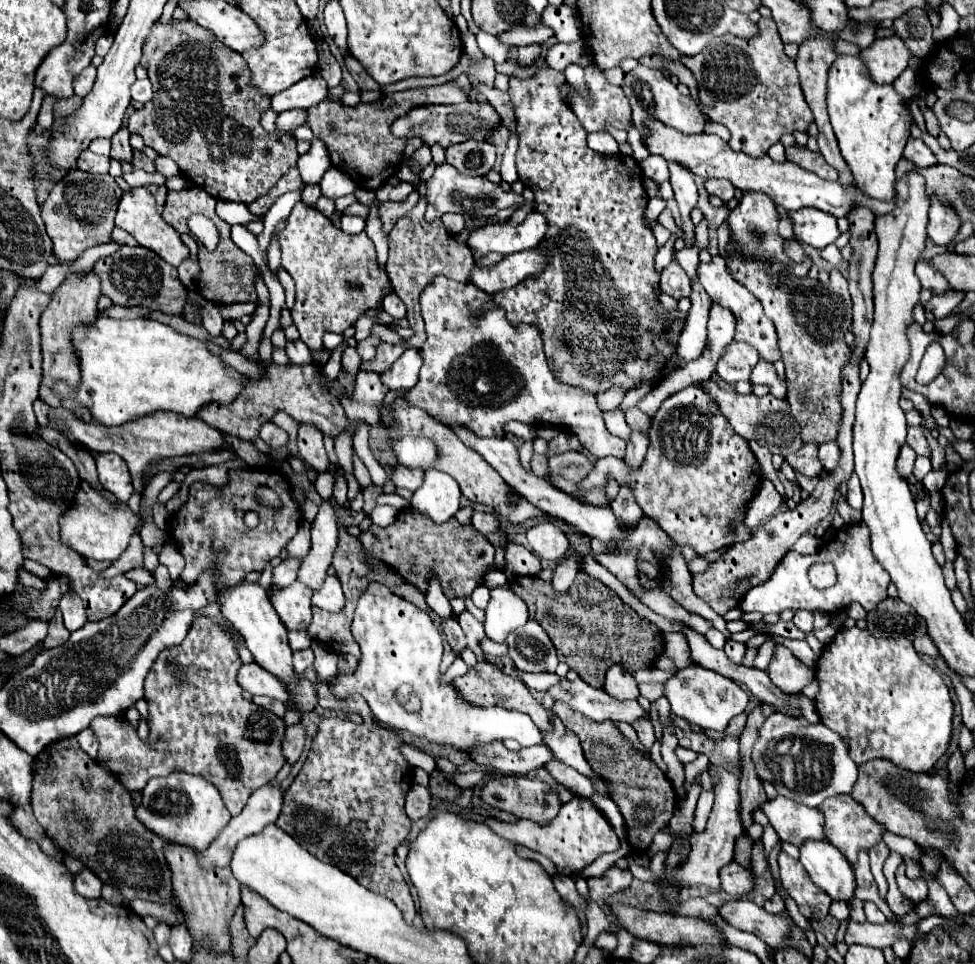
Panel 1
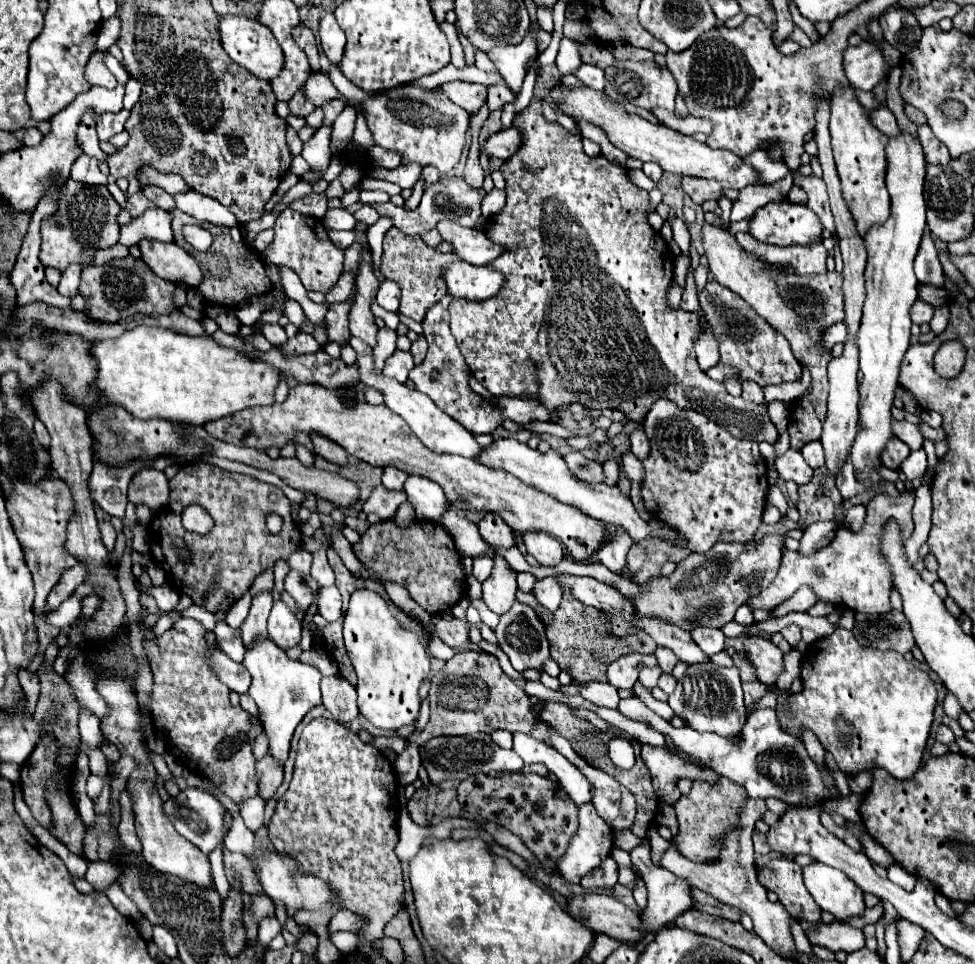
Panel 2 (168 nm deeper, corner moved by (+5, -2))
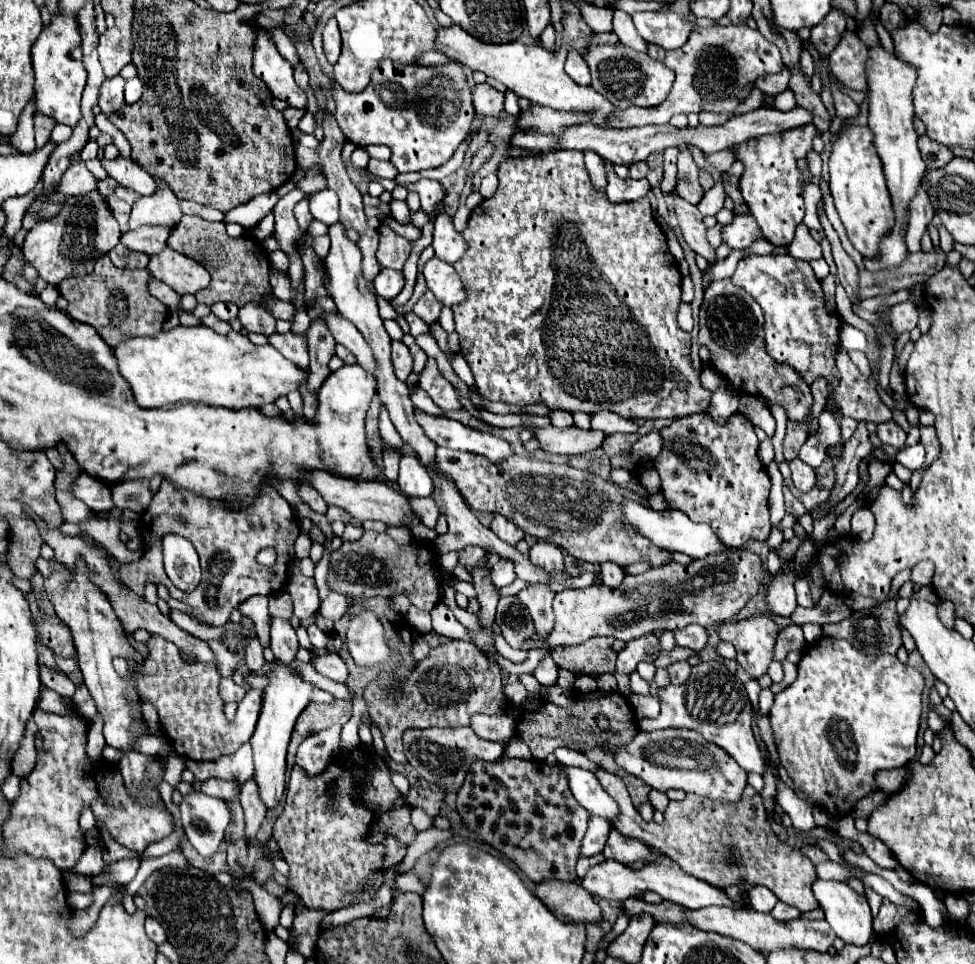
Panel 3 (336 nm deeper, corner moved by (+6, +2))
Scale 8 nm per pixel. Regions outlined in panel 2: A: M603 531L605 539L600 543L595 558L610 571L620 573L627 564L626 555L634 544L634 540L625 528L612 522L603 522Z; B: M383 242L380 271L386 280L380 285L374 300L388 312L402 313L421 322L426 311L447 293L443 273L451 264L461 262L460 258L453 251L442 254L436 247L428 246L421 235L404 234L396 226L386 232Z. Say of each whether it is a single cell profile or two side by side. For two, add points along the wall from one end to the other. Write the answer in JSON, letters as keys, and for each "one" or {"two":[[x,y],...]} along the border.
{"A":"one","B":{"two":[[386,279],[393,281],[399,288],[399,312]]}}

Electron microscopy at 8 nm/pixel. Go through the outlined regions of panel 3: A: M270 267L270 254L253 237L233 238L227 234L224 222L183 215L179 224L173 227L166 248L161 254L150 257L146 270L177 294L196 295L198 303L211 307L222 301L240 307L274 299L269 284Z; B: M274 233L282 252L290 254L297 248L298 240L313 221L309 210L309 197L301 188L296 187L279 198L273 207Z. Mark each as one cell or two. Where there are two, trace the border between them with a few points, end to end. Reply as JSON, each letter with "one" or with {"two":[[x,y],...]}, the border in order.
{"A":{"two":[[166,247],[198,261],[208,272],[209,282],[195,294]]},"B":{"two":[[306,197],[293,209],[296,224],[302,233]]}}

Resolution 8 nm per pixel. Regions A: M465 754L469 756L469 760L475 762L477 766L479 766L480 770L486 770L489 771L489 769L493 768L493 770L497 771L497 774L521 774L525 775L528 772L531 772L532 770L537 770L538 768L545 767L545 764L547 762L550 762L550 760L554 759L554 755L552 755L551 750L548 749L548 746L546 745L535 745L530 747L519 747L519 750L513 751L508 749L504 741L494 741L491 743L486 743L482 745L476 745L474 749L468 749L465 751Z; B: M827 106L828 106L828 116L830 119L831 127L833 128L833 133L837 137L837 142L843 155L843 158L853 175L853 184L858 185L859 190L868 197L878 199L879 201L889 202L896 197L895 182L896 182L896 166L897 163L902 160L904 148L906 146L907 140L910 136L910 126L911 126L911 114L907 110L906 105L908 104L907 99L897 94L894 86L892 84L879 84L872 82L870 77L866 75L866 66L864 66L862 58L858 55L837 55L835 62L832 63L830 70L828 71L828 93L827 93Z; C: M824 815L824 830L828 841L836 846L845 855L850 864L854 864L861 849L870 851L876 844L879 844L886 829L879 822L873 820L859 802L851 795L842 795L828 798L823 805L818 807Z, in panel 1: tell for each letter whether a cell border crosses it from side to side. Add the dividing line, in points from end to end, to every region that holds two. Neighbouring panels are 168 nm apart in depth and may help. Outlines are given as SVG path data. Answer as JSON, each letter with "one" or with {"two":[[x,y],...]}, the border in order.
{"A":"one","B":"one","C":"one"}

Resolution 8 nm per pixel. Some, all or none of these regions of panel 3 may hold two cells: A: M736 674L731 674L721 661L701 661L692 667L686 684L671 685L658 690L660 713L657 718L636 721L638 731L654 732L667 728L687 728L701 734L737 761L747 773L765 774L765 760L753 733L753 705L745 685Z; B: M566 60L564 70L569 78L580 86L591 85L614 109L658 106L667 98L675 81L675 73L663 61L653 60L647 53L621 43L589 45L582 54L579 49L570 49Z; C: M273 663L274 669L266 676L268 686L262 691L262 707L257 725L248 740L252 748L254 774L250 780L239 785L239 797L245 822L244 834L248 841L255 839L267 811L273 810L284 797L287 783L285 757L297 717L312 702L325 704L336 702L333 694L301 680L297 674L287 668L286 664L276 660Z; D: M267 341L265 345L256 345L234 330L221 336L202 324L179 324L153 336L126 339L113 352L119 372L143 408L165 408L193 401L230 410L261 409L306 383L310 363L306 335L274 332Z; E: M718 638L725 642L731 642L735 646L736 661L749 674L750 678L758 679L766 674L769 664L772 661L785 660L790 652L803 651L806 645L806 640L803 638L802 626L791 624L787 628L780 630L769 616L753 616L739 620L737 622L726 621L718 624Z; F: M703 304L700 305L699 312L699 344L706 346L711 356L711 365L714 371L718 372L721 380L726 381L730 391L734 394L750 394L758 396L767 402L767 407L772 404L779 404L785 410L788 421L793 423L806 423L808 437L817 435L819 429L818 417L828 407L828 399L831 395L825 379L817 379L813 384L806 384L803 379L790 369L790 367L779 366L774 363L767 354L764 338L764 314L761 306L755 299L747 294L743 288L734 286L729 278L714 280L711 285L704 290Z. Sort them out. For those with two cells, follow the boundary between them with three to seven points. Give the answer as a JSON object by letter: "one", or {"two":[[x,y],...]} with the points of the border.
{"A":"one","B":{"two":[[581,54],[588,67],[591,84]]},"C":{"two":[[253,777],[258,798],[267,810]]},"D":{"two":[[267,343],[287,357],[307,371]]},"E":{"two":[[780,630],[772,647],[773,660]]},"F":{"two":[[810,385],[809,389],[812,395],[811,413],[817,417]]}}

